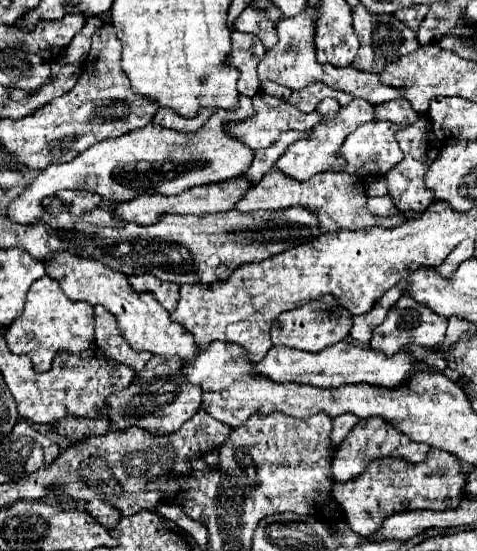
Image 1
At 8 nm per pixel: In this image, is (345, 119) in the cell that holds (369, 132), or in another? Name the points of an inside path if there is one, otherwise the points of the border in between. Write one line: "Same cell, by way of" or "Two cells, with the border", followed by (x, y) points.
Two cells, with the border (343, 163), (342, 159), (337, 156), (337, 152), (339, 152), (340, 147), (344, 144), (346, 137), (353, 133), (360, 125), (376, 120)

